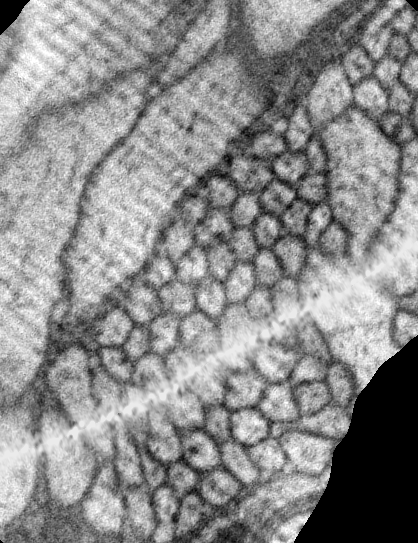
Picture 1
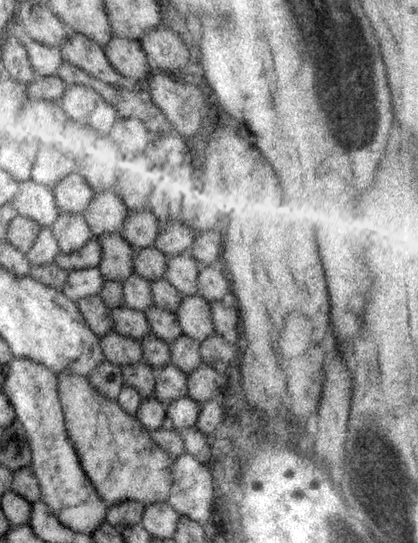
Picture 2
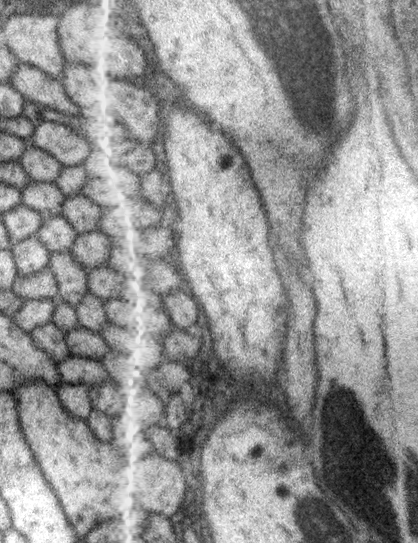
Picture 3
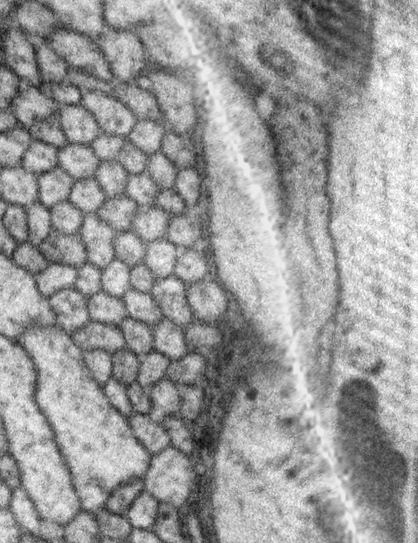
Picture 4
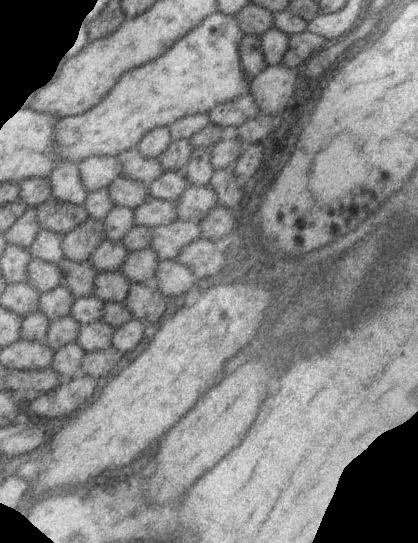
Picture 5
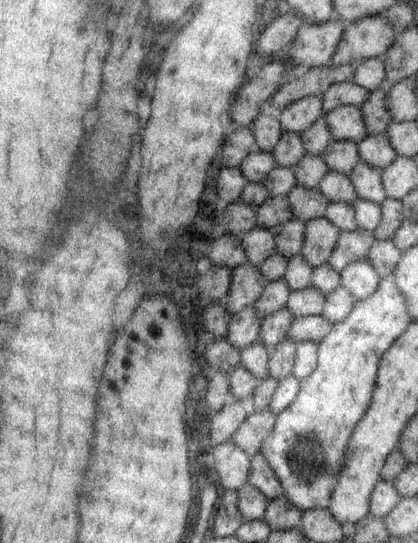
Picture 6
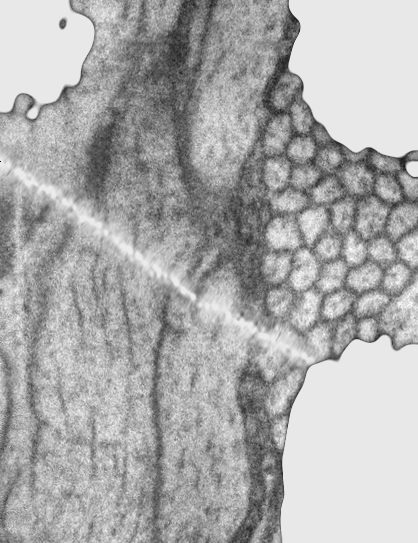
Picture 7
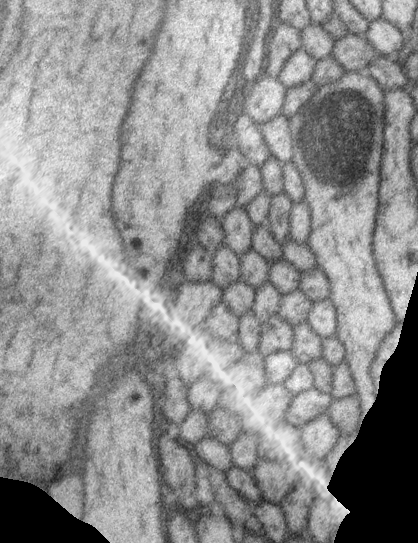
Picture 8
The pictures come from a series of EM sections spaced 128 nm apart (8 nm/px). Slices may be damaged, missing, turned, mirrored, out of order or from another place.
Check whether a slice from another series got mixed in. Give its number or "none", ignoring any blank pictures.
none

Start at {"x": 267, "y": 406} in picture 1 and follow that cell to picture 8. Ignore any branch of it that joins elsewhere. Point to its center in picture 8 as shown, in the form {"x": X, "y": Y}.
{"x": 319, "y": 434}

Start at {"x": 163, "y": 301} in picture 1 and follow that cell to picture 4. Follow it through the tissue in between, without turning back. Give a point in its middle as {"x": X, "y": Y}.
{"x": 150, "y": 223}

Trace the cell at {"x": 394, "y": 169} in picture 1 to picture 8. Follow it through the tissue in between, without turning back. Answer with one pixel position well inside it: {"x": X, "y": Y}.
{"x": 337, "y": 136}

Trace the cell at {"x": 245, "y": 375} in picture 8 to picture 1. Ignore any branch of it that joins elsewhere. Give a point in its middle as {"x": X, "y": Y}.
{"x": 197, "y": 330}

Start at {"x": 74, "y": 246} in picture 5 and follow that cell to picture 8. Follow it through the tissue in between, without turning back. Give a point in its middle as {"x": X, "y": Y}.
{"x": 276, "y": 334}

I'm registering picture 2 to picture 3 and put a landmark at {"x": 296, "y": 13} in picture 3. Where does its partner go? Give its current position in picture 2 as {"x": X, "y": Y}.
{"x": 335, "y": 12}

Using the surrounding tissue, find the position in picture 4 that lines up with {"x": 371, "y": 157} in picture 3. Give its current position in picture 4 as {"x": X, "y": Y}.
{"x": 406, "y": 156}

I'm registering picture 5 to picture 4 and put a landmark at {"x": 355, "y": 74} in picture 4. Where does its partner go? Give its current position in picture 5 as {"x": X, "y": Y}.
{"x": 224, "y": 511}

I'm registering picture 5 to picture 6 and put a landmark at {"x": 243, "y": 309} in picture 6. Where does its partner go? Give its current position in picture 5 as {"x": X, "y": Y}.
{"x": 173, "y": 221}

